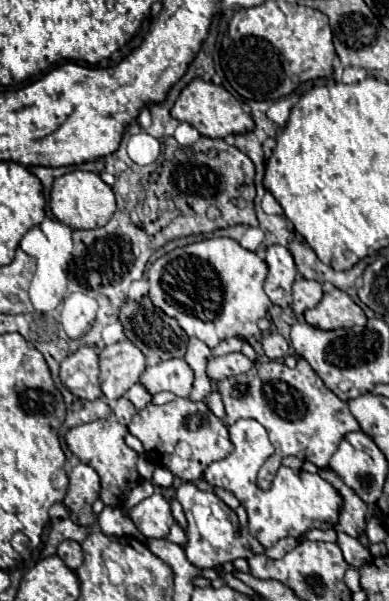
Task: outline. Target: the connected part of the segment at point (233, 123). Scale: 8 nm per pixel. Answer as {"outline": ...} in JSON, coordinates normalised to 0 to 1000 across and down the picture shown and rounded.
{"outline":[[[501,130],[496,136],[486,136],[455,170],[440,180],[440,193],[455,196],[460,203],[481,203],[496,213],[512,216],[517,226],[532,230],[578,230],[584,223],[614,223],[614,220],[640,220],[650,216],[650,196],[625,186],[620,170],[609,163],[599,163],[573,143],[553,143],[548,136],[527,136],[517,130]]]}

